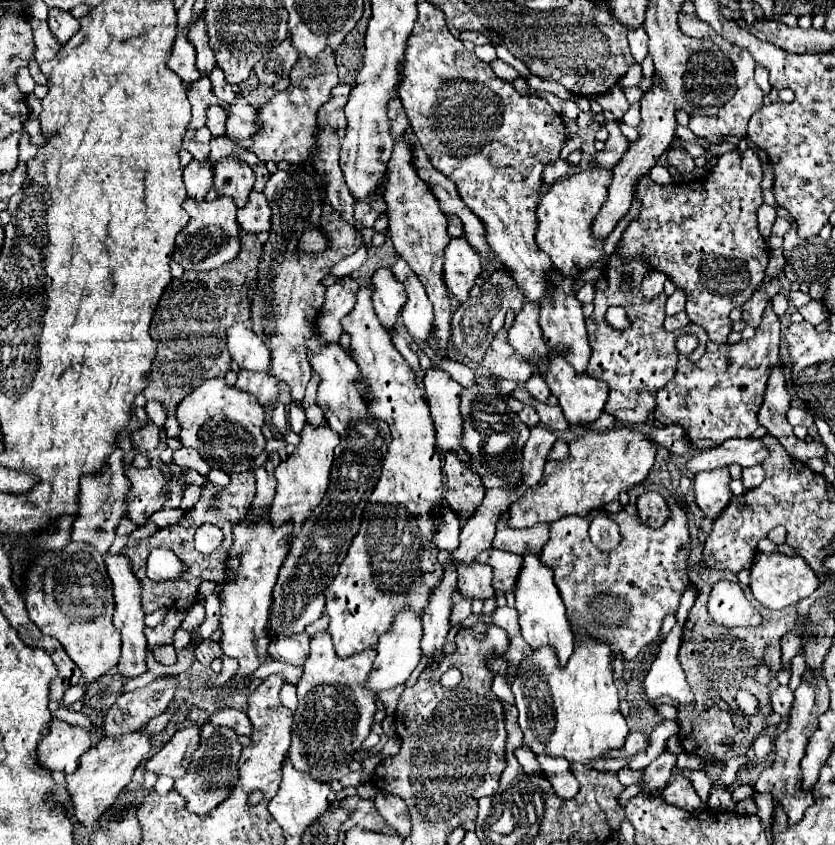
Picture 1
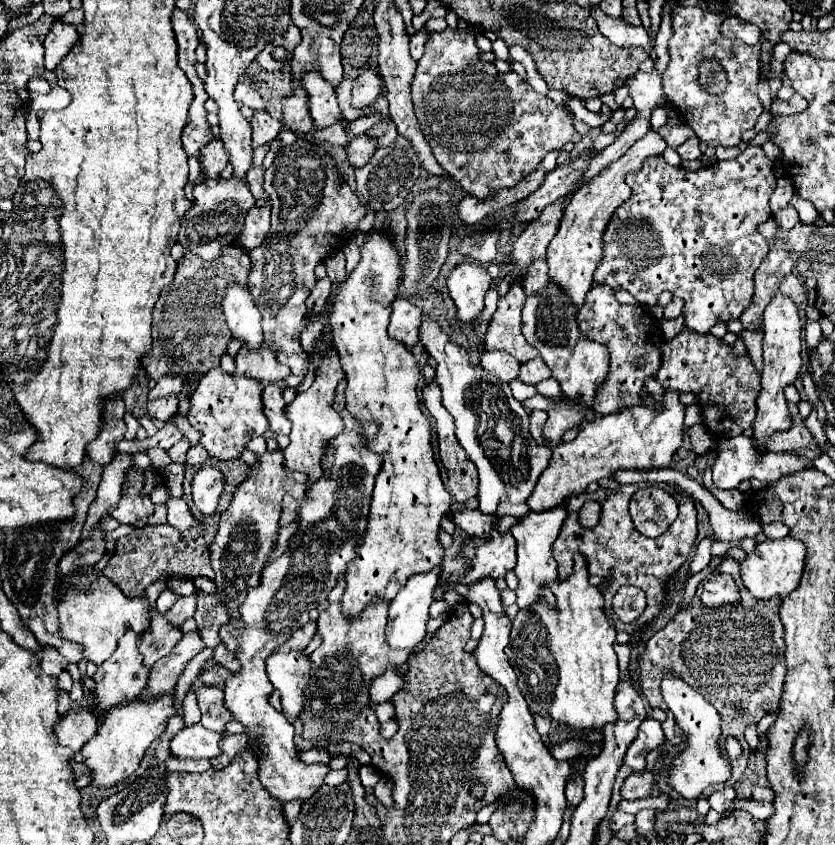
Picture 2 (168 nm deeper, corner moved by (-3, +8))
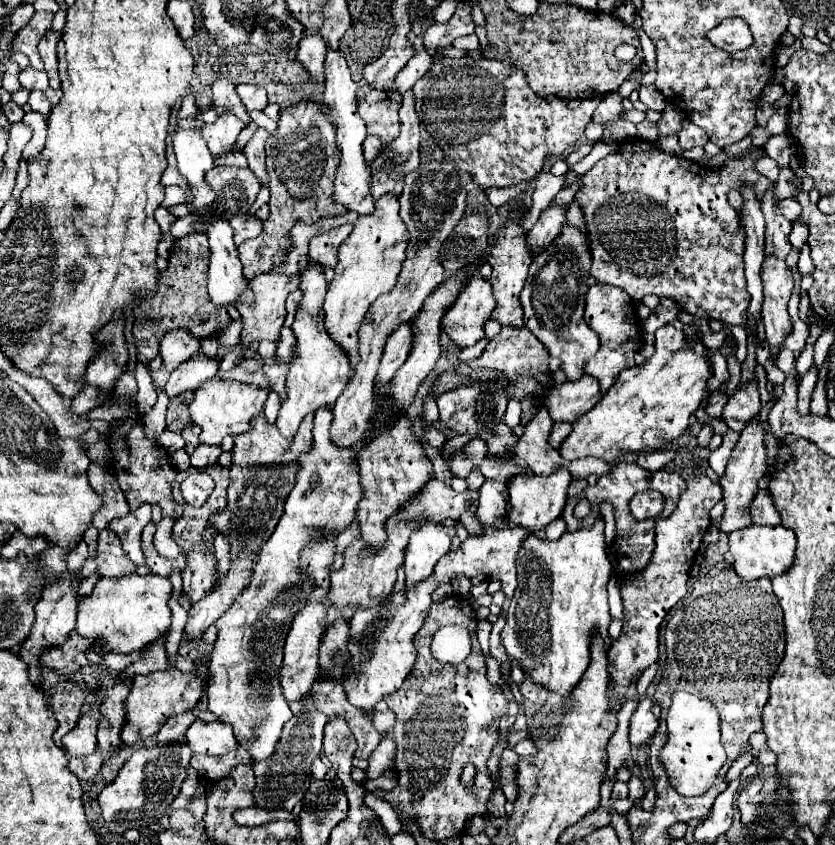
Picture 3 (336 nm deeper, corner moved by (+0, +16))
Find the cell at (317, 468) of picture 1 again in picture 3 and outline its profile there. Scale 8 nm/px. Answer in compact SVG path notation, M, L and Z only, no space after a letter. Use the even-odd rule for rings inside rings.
M311 266L303 270L301 284L303 298L299 302L299 310L295 316L295 322L291 324L291 330L297 336L297 360L289 366L287 376L287 402L281 406L277 416L277 428L285 438L293 438L297 434L299 424L303 418L311 412L315 412L319 406L329 406L335 402L335 398L343 392L343 388L349 382L349 360L345 360L345 352L329 340L329 334L323 326L323 300L327 292L327 282L319 266Z

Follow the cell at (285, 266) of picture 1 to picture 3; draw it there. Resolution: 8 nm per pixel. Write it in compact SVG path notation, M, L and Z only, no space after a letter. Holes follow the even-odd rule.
M299 102L285 108L279 116L279 128L265 144L267 154L267 176L271 200L271 214L263 222L263 232L239 246L239 256L243 262L243 272L247 280L263 272L271 272L285 264L291 248L289 232L297 222L315 224L327 216L341 216L349 210L337 204L333 198L333 180L337 168L337 142L333 124L321 114L319 106L313 102Z

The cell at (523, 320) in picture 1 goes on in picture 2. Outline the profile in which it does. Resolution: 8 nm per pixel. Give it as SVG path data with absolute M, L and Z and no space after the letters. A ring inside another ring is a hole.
M546 258L532 260L532 264L528 266L526 280L522 282L526 294L534 294L534 292L542 290L544 284L548 282L548 264L544 264L544 260L546 260Z

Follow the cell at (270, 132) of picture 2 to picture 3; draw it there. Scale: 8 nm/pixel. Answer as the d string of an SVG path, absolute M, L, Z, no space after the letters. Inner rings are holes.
M257 128L253 138L243 148L243 152L249 160L249 168L255 172L255 176L259 178L261 184L267 184L267 172L265 172L265 142L267 142L267 138L269 138L269 132L265 128Z

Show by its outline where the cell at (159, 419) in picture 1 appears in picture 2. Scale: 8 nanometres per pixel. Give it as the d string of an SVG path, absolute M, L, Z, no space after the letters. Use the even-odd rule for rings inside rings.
M162 376L156 386L150 390L150 402L152 400L158 400L160 396L166 396L166 394L172 394L172 392L180 392L184 386L184 380L180 380L180 376Z

